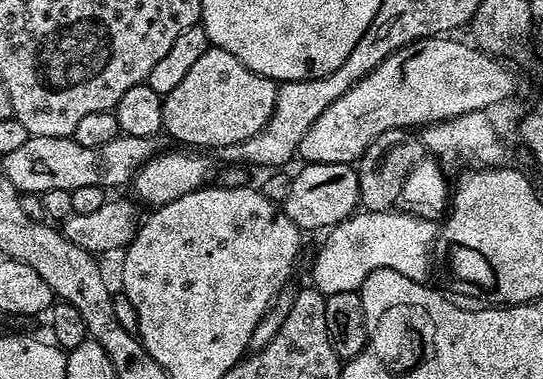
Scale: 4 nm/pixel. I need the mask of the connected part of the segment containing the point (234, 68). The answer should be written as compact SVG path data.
M209 47L206 55L202 55L202 59L194 63L194 67L190 67L190 72L182 79L182 83L178 83L174 91L163 94L163 132L169 133L174 140L181 141L184 144L181 146L195 147L200 151L218 151L227 145L242 143L250 139L250 135L258 135L258 131L262 131L262 127L270 119L274 111L277 88L277 82L250 71L242 63L238 63L238 59L230 55L230 51Z

